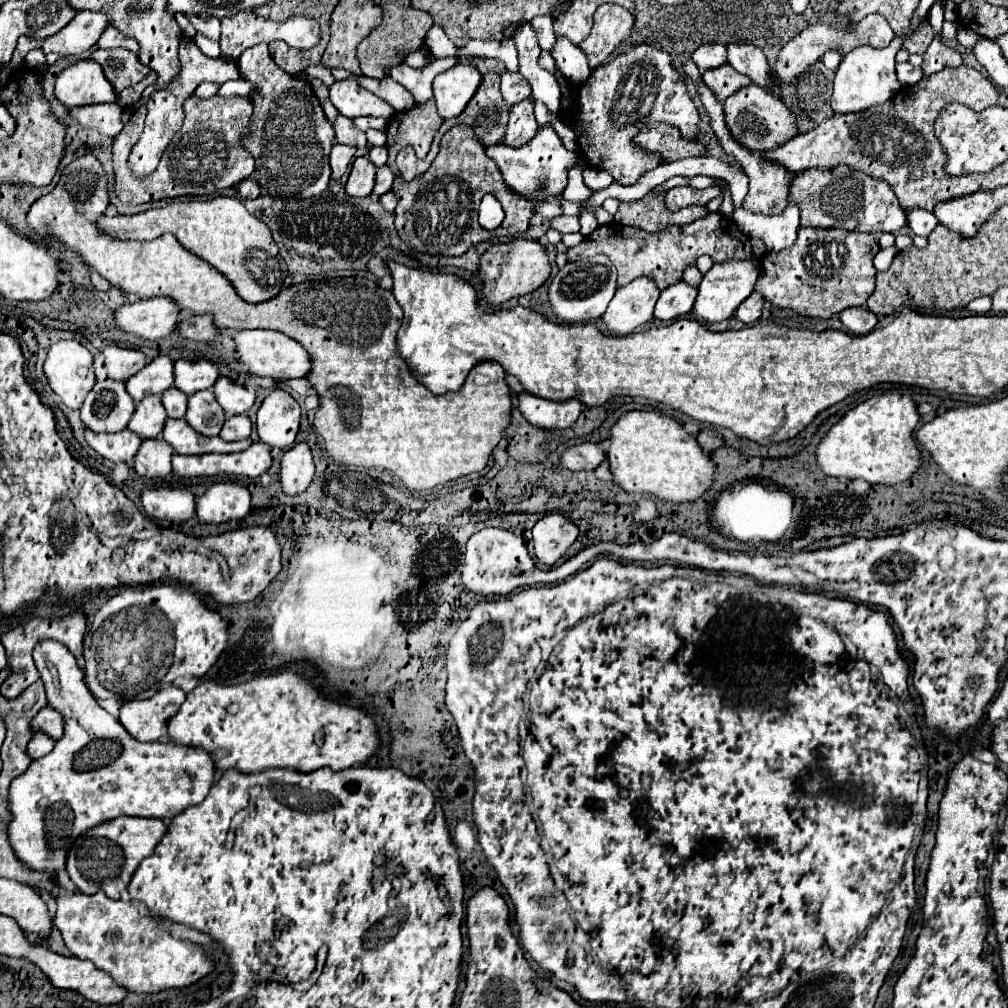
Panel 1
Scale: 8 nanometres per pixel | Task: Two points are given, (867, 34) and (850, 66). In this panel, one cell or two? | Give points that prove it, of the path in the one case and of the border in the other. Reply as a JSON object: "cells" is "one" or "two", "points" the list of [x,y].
{"cells":"two","points":[[844,56],[849,51],[865,45],[876,47],[877,49],[887,48],[896,38]]}

